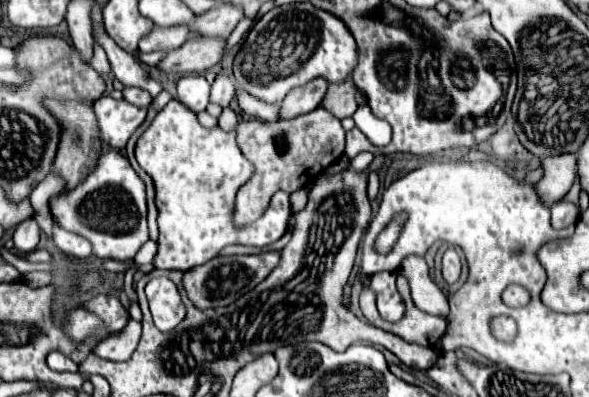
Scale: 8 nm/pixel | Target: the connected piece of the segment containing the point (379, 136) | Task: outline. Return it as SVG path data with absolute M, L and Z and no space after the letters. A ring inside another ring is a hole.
M359 105L357 113L353 115L355 125L375 143L375 145L387 145L391 141L391 125L383 119L377 119L369 105Z

